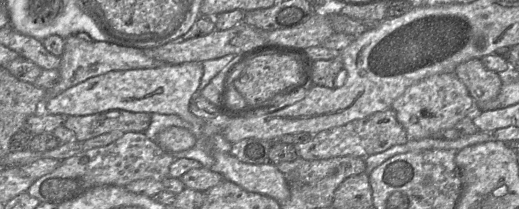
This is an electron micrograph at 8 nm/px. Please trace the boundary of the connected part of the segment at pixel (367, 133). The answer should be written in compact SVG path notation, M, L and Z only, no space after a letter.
M393 109L376 112L362 119L354 119L345 125L333 127L317 134L303 143L294 145L297 156L306 160L322 160L340 156L366 158L408 142L409 136L399 123Z

